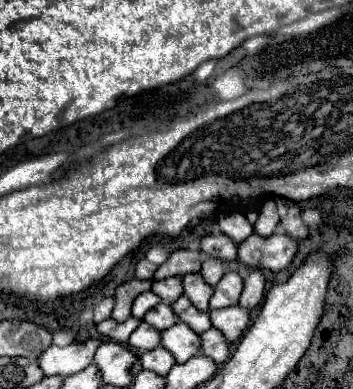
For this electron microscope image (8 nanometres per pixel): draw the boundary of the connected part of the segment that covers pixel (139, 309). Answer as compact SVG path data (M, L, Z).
M146 291L146 293L140 293L136 299L134 299L134 305L132 305L132 315L136 319L142 319L146 315L146 311L150 311L152 307L156 307L162 299L158 295L154 295L152 291Z

